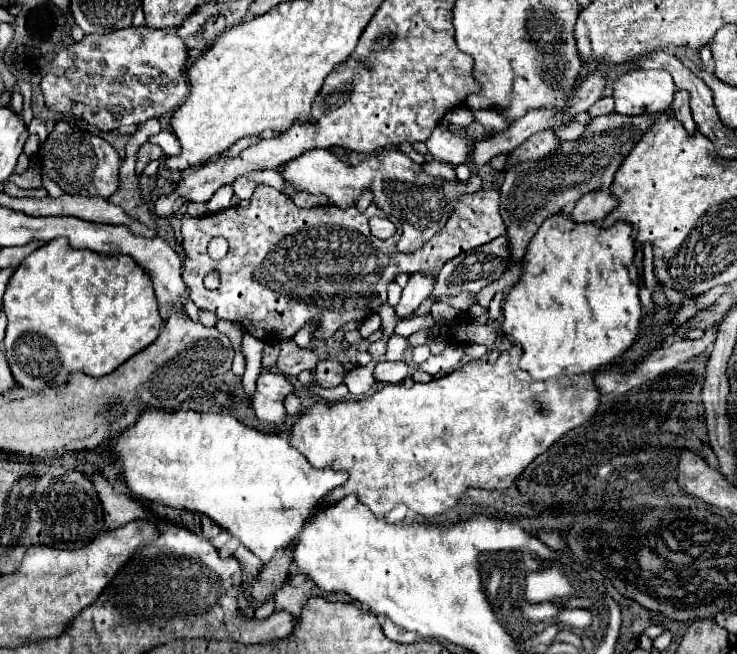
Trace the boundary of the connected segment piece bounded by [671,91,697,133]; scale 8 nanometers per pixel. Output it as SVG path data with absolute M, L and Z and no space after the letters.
M677 91L675 93L671 109L673 109L675 119L683 123L683 127L687 129L687 133L695 133L697 131L693 115L691 115L691 109L689 109L689 93L687 91Z

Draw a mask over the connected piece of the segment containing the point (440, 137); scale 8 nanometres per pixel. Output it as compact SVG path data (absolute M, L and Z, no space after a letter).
M439 123L433 129L425 145L427 145L427 151L433 155L433 159L445 161L453 167L457 167L459 163L467 163L471 159L471 145L467 137L459 133L451 133L443 123Z

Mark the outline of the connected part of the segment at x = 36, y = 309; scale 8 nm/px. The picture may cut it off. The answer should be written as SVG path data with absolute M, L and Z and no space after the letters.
M53 239L25 257L9 279L3 303L9 319L3 341L5 357L15 381L23 389L31 391L65 385L73 371L83 371L91 377L103 377L151 345L161 331L161 317L157 313L153 285L141 265L127 255L115 257L71 249L67 239Z

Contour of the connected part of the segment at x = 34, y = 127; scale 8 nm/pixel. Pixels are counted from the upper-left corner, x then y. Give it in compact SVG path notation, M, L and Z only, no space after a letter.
M33 118L28 127L28 131L30 134L38 134L40 138L40 152L42 152L42 147L48 137L48 131L45 123L37 118Z

